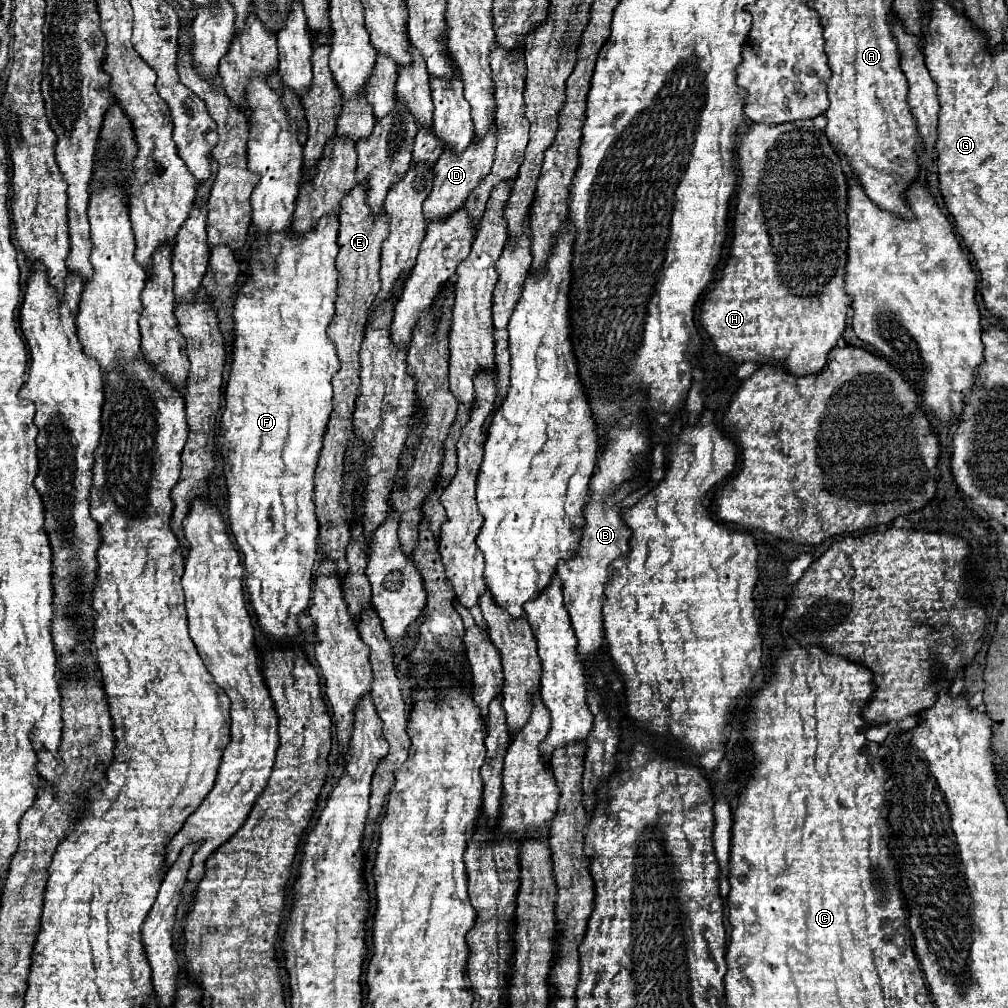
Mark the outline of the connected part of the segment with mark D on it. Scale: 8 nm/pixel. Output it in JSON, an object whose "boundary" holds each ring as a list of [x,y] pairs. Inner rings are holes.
{"boundary":[[[491,123],[491,135],[487,135],[487,139],[483,139],[483,143],[475,143],[475,139],[473,139],[471,147],[467,147],[467,151],[463,151],[463,155],[447,155],[447,151],[443,151],[433,167],[433,171],[435,171],[433,191],[427,197],[427,201],[423,203],[425,219],[427,221],[445,219],[455,209],[459,209],[465,203],[465,199],[469,197],[469,193],[489,173],[491,163],[493,163],[493,155],[495,155],[495,123]]]}

